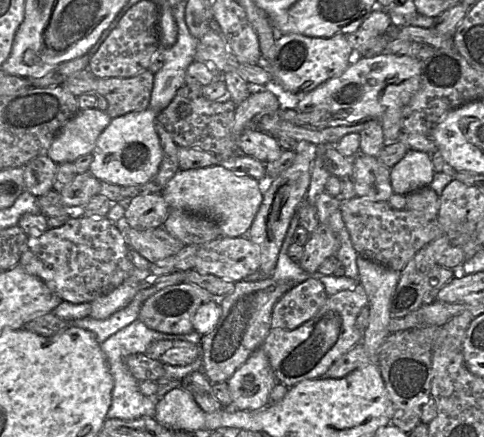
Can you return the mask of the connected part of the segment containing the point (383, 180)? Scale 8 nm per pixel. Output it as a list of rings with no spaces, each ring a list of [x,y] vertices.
[[[358,153],[353,160],[351,180],[356,197],[372,202],[387,202],[394,194],[390,169],[372,157]]]

